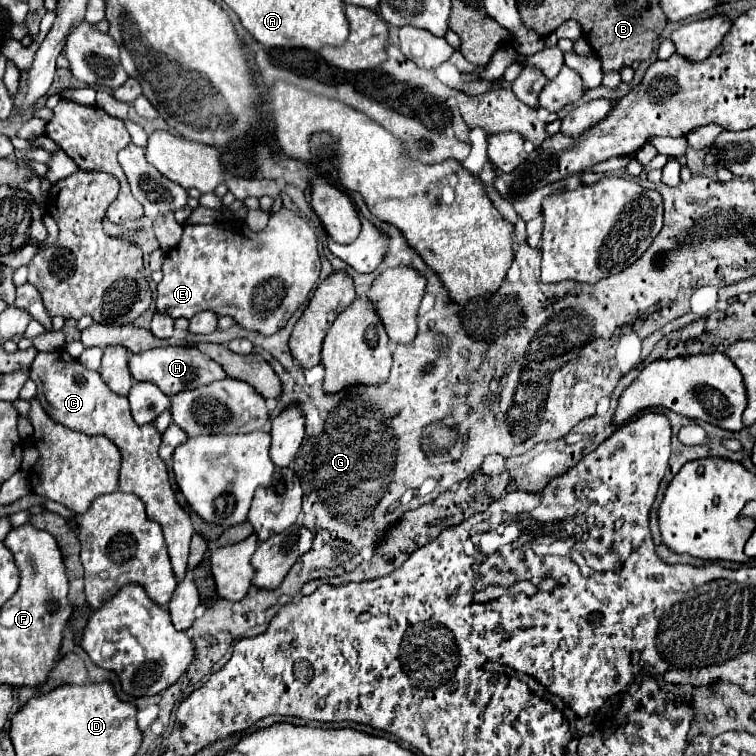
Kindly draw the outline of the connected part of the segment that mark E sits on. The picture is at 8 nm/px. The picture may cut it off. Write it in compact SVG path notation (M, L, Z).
M289 209L271 213L269 225L253 233L241 219L221 221L213 225L183 225L181 241L171 249L163 263L163 279L157 285L157 313L167 313L171 319L191 319L199 311L213 311L215 315L229 315L233 321L261 335L273 335L283 329L289 317L305 303L319 279L319 253L315 231Z

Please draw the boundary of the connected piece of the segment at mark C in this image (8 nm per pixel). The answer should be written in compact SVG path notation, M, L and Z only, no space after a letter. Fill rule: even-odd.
M65 349L39 353L31 363L31 381L37 385L39 403L53 421L87 435L103 435L119 447L121 451L119 489L137 495L145 503L147 517L163 527L165 543L173 565L173 575L177 581L183 579L187 573L187 555L193 527L189 515L175 501L165 461L157 453L161 445L161 435L155 429L155 425L153 423L137 425L129 413L127 397L113 393L103 383L97 371L87 371L77 359L71 359L71 355Z

